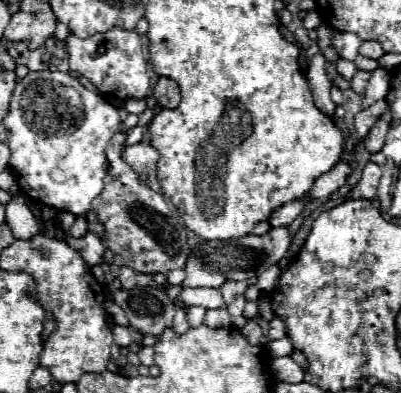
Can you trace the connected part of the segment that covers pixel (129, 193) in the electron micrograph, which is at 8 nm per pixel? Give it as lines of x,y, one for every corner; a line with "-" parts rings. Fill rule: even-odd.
117,132
105,148
109,160
105,188
91,204
91,212
105,226
101,244
113,254
119,254
125,266
133,268
139,274
167,274
171,270
185,268
189,248
187,228
181,220
181,214
163,198
163,194
151,190
145,182
139,180
137,172
123,162
123,148
125,134

